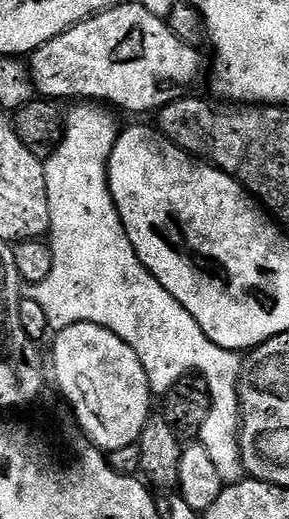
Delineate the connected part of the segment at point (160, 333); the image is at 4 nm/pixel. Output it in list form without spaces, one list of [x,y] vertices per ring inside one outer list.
[[[90,102],[85,106],[78,106],[82,108],[74,108],[69,109],[68,115],[65,117],[66,122],[66,131],[62,133],[62,143],[59,144],[58,149],[53,152],[51,156],[45,160],[46,166],[46,189],[48,190],[48,210],[50,211],[50,231],[48,233],[48,243],[50,245],[50,249],[52,250],[52,271],[49,272],[48,278],[44,278],[44,282],[36,282],[35,284],[29,285],[28,288],[28,296],[29,299],[34,300],[44,309],[44,315],[48,318],[48,326],[51,330],[57,330],[60,328],[67,328],[68,326],[72,326],[73,324],[79,324],[80,322],[88,322],[89,324],[95,324],[96,326],[104,326],[108,330],[112,330],[112,334],[116,334],[120,338],[124,338],[124,342],[128,342],[128,346],[132,346],[132,350],[136,350],[136,358],[140,358],[140,366],[144,366],[144,374],[148,374],[148,382],[150,383],[150,391],[154,394],[165,394],[165,392],[177,382],[179,378],[182,376],[191,375],[191,373],[197,374],[199,376],[204,377],[206,380],[206,385],[210,388],[210,418],[206,422],[206,426],[204,429],[205,435],[201,437],[201,444],[210,451],[212,454],[212,463],[215,464],[216,470],[220,470],[220,478],[222,479],[223,485],[228,484],[236,484],[239,480],[243,479],[244,469],[242,467],[242,454],[238,451],[238,427],[240,424],[240,417],[238,415],[238,377],[242,375],[242,365],[244,363],[243,357],[239,355],[237,352],[230,352],[226,348],[221,348],[220,346],[216,346],[216,342],[212,342],[210,339],[206,337],[204,334],[204,330],[200,330],[200,326],[196,322],[196,318],[192,318],[192,314],[188,314],[188,310],[184,310],[184,306],[180,306],[180,302],[176,302],[176,298],[172,298],[172,294],[168,294],[168,290],[164,290],[164,286],[160,286],[160,282],[157,278],[152,275],[146,267],[140,262],[140,258],[136,254],[136,250],[132,246],[132,242],[128,242],[128,234],[124,230],[124,226],[122,225],[122,219],[120,218],[120,214],[116,210],[116,202],[112,198],[112,194],[110,193],[110,179],[108,178],[108,174],[106,173],[106,166],[110,163],[110,155],[112,154],[112,150],[116,146],[116,142],[118,141],[118,134],[120,131],[120,124],[117,124],[116,121],[113,120],[112,117],[109,116],[108,113],[105,112],[107,109],[105,107],[99,106],[97,103]]]

